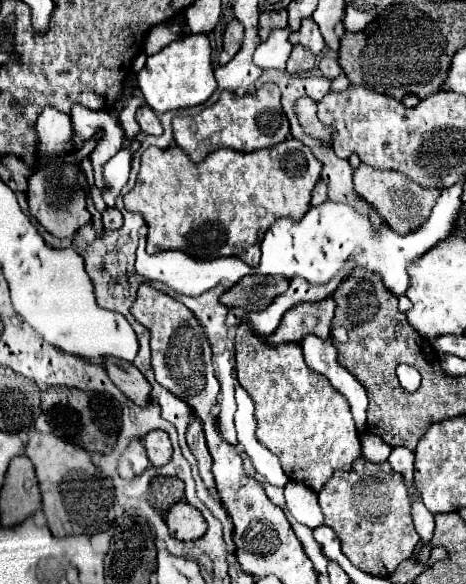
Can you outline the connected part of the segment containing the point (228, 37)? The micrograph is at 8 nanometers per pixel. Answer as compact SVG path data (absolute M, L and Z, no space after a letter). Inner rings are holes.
M231 20L223 34L223 50L219 54L221 66L235 56L235 52L241 48L241 42L243 42L243 24L239 24L239 20Z

